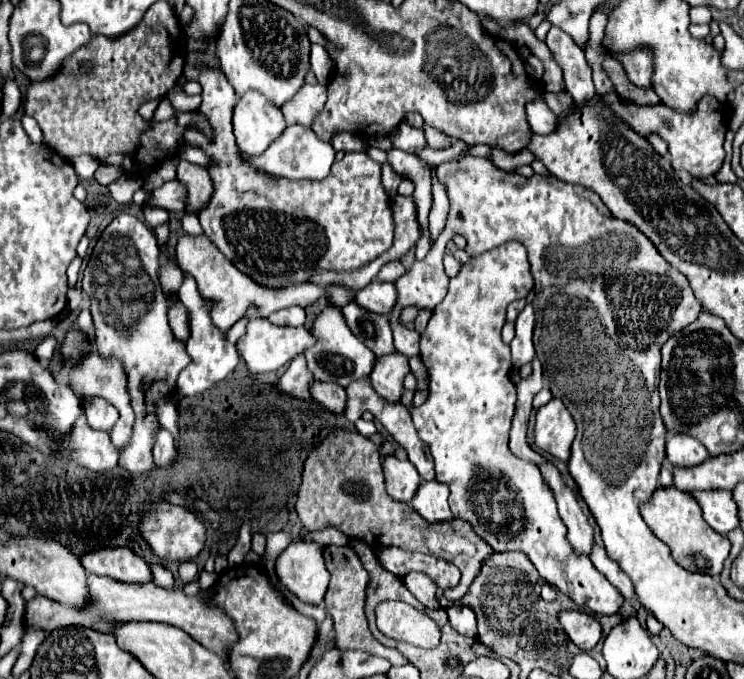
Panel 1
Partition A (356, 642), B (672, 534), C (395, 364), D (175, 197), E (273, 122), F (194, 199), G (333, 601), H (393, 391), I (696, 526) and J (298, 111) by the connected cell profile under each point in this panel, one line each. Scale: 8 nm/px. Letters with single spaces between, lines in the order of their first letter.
A G
B I
C H
D
E
F
J

